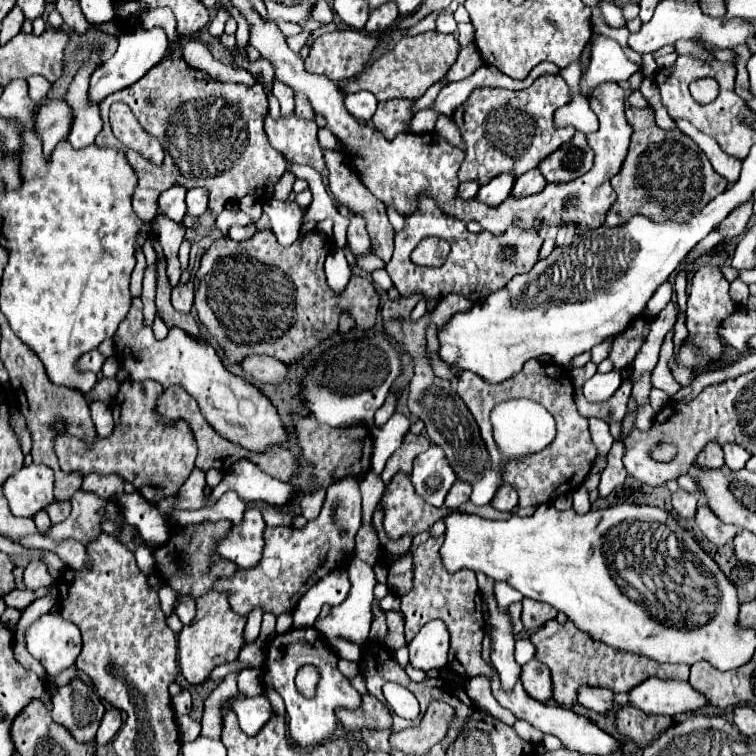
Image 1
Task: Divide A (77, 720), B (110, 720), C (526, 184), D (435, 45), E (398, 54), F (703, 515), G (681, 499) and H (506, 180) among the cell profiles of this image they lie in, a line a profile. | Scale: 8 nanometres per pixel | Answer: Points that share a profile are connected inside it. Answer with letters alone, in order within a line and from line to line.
A
B
C
D E
F
G
H

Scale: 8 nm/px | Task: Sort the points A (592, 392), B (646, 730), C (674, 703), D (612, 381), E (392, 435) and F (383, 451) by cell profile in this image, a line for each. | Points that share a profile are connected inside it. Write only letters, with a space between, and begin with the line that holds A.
A D
B
C
E F

